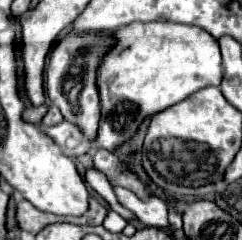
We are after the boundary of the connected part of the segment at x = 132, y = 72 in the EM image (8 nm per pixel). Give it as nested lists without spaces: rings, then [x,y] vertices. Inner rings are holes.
[[[132,23],[116,31],[118,45],[98,67],[98,89],[102,99],[102,117],[98,141],[84,145],[86,153],[94,149],[114,151],[132,139],[146,117],[152,117],[170,105],[176,105],[204,87],[222,83],[222,55],[218,41],[204,29],[180,23]]]

